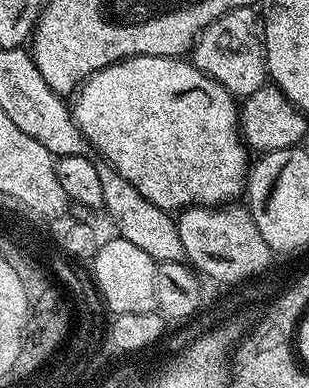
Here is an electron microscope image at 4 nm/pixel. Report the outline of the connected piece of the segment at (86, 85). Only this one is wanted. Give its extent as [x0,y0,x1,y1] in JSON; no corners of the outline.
[73,57,249,211]

